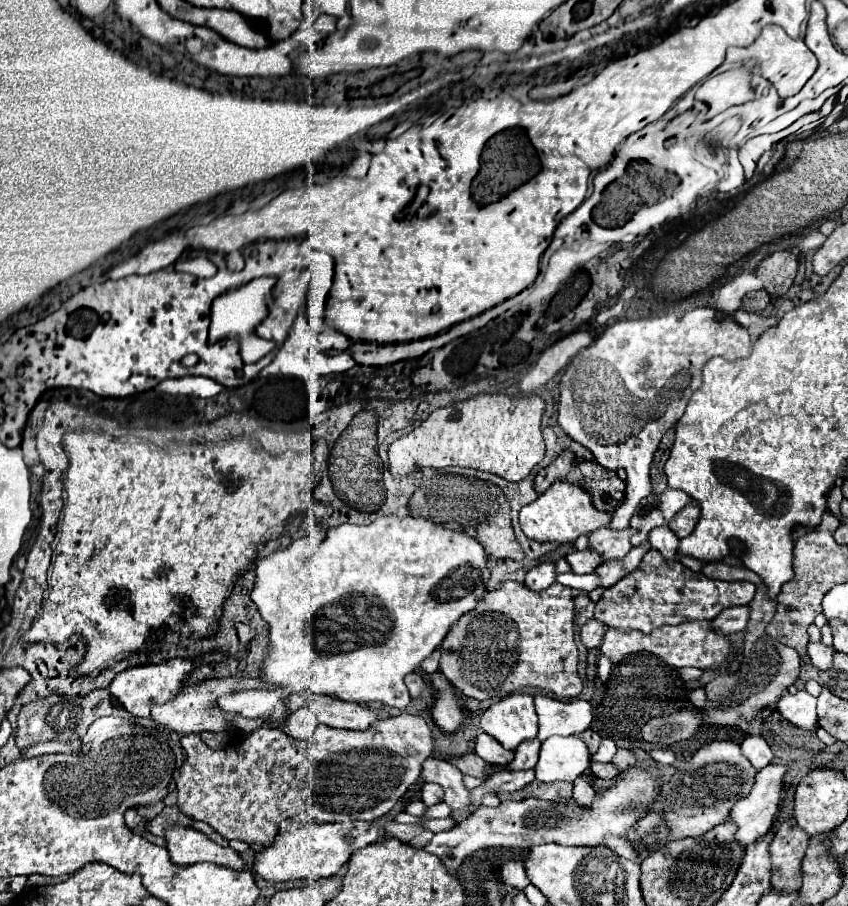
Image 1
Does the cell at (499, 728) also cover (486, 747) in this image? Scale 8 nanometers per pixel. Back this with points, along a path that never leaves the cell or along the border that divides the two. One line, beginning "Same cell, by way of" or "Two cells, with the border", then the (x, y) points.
Two cells, with the border (483, 732), (497, 739), (497, 741), (499, 741), (499, 743), (501, 743), (501, 745), (503, 745), (505, 749), (514, 750)

